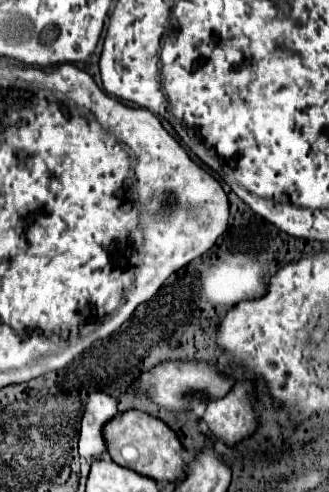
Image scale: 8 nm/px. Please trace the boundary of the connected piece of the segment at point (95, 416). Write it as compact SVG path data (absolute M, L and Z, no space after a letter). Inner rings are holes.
M103 392L91 394L79 430L79 456L81 458L107 458L107 442L103 426L117 414L117 400Z

